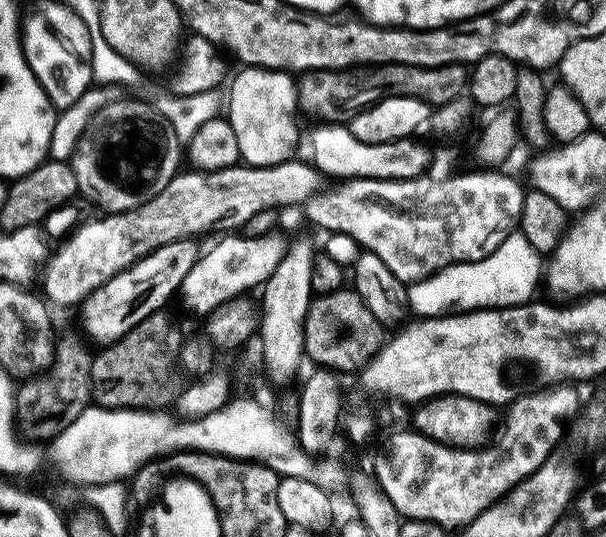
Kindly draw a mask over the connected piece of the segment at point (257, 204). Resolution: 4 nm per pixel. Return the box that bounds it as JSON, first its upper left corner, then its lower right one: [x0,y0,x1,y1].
[42,161,322,306]

